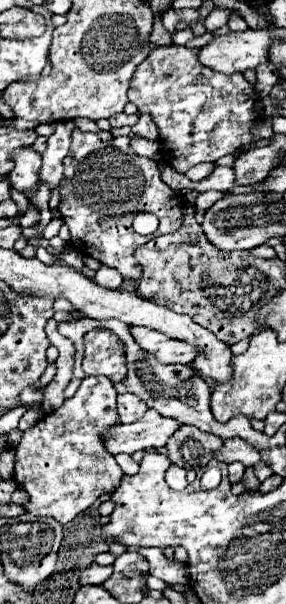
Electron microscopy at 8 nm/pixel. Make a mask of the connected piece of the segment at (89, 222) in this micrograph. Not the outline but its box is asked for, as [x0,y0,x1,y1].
[58,129,182,281]

